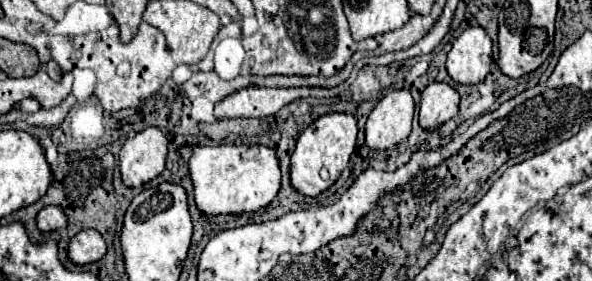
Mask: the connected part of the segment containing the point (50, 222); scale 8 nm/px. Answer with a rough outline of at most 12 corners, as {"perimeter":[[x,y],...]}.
{"perimeter":[[47,205],[37,215],[43,233],[67,227],[59,205]]}

